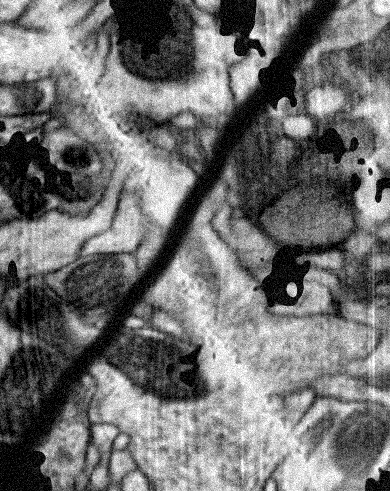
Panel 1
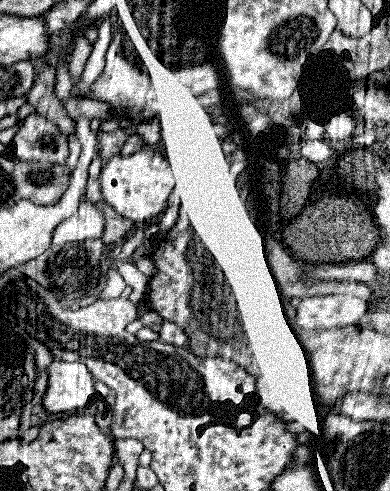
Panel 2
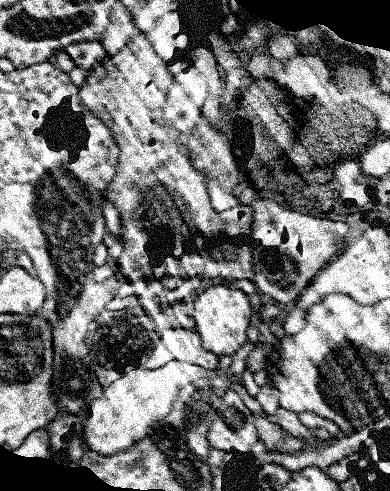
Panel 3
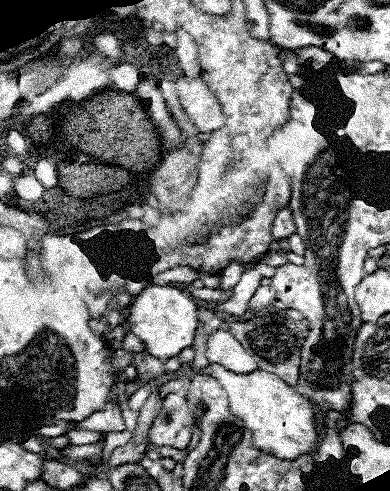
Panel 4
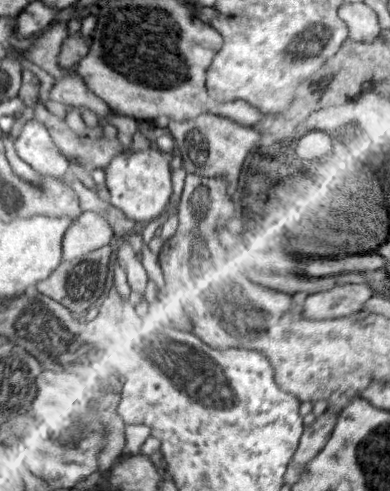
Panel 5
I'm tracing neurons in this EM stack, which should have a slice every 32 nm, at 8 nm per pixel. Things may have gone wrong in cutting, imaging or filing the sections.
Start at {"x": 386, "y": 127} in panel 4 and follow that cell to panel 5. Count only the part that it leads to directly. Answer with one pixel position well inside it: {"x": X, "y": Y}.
{"x": 226, "y": 434}

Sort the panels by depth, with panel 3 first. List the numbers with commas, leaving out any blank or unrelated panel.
3, 1, 2, 4, 5

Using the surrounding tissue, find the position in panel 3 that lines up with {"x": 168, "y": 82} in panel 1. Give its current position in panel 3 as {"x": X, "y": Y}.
{"x": 324, "y": 352}

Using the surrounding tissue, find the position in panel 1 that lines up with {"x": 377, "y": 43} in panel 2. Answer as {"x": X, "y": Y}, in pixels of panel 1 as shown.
{"x": 358, "y": 16}

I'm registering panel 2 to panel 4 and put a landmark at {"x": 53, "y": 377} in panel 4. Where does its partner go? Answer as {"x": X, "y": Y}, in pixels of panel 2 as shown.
{"x": 160, "y": 46}

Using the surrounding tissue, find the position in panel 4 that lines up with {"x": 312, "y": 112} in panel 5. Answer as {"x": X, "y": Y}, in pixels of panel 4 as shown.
{"x": 4, "y": 206}

